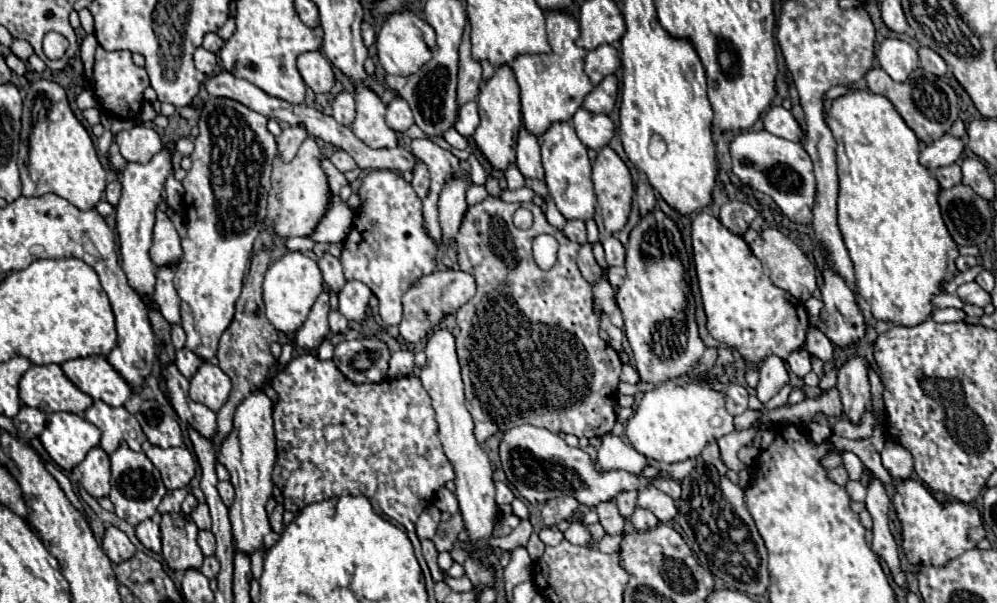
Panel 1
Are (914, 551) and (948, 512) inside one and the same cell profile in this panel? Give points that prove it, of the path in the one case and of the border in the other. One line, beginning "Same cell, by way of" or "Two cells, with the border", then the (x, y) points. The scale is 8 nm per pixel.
Same cell, by way of (925, 535)

